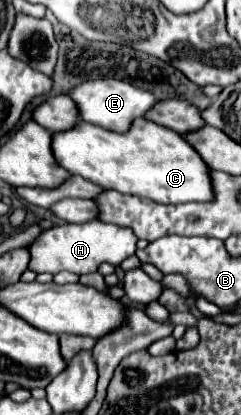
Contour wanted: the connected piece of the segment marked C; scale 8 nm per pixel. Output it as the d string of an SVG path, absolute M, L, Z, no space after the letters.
M139 118L127 134L117 134L81 120L79 126L53 134L53 150L59 166L107 190L143 196L159 204L215 200L211 168L199 152L175 130L167 130L147 118Z

